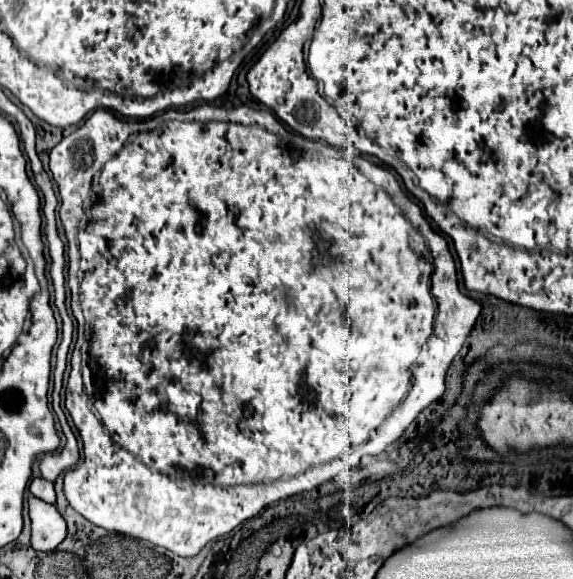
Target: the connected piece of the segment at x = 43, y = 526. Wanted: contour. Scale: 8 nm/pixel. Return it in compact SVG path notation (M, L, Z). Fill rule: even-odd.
M29 495L29 515L31 515L31 545L37 551L51 551L55 549L67 535L67 525L55 505L43 503Z

